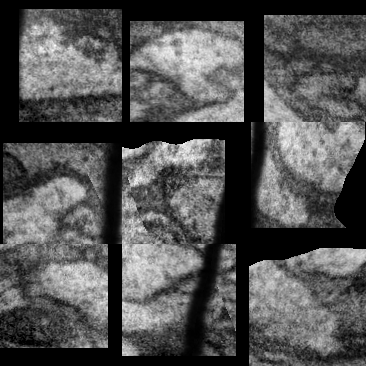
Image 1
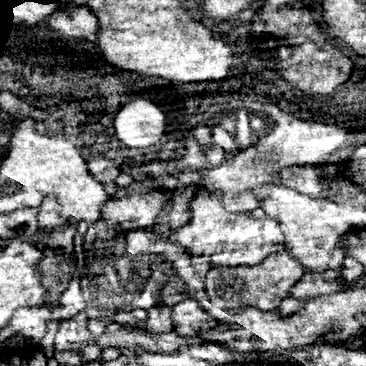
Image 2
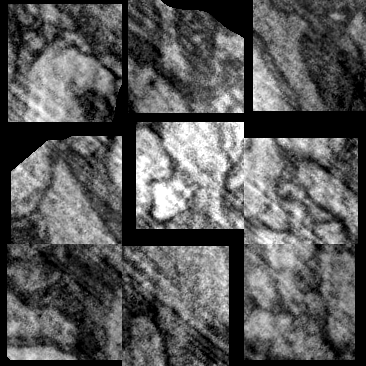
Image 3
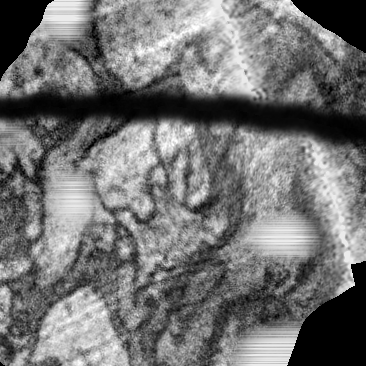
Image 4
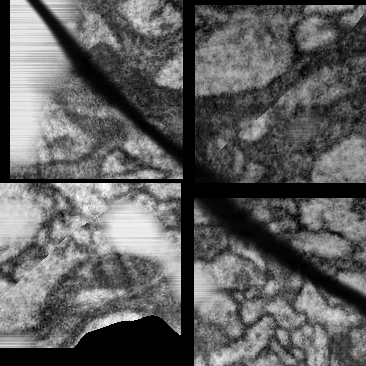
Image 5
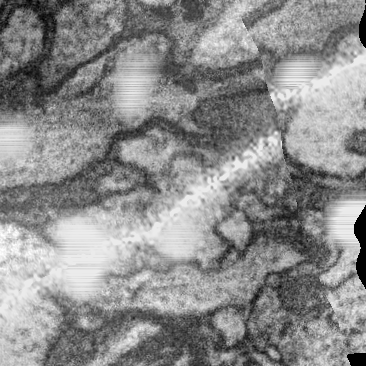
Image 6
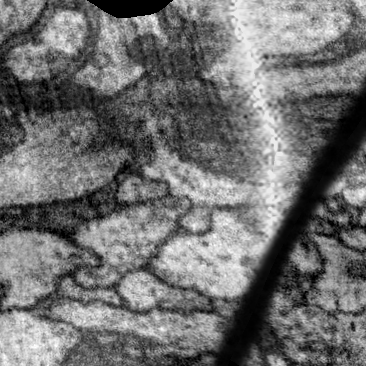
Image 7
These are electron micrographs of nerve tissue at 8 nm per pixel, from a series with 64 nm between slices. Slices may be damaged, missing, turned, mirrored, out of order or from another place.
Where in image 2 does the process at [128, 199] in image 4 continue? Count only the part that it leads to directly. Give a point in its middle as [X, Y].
[229, 239]

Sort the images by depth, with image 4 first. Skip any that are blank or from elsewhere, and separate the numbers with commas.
4, 1, 6, 3, 7, 5, 2

